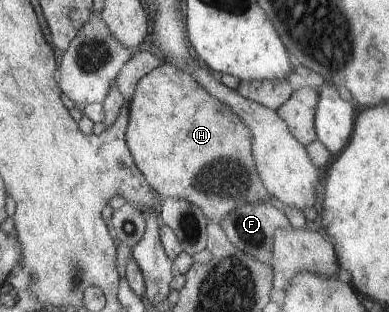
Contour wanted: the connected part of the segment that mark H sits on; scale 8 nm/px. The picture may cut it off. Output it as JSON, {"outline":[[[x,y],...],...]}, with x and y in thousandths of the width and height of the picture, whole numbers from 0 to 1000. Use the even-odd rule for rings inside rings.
{"outline":[[[416,199],[350,263],[329,365],[321,410],[329,481],[380,596],[416,635],[476,641],[517,667],[532,705],[555,718],[620,654],[692,647],[697,622],[674,590],[645,497],[643,413],[586,337],[542,311],[488,234],[437,199]]]}

